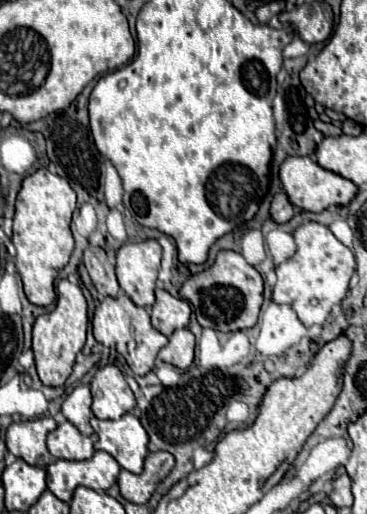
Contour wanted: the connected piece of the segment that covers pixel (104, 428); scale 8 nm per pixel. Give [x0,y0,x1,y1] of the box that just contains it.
[91,414,149,474]

